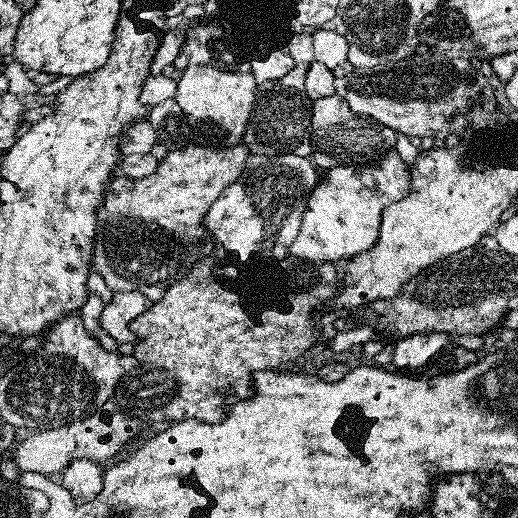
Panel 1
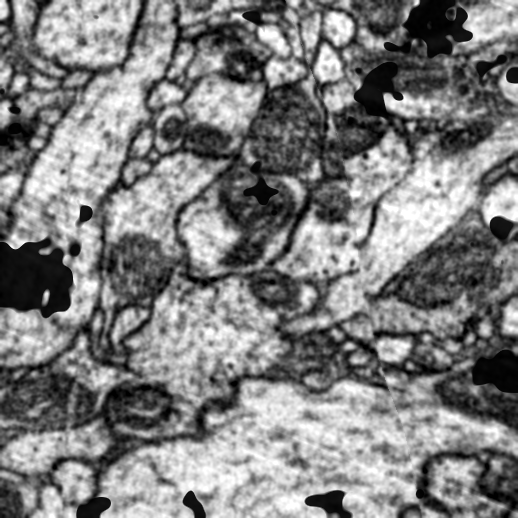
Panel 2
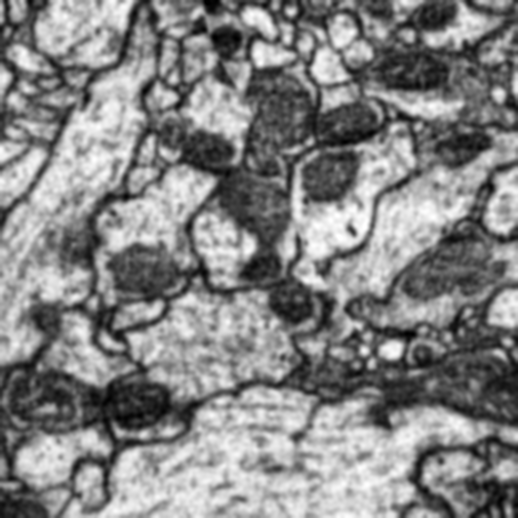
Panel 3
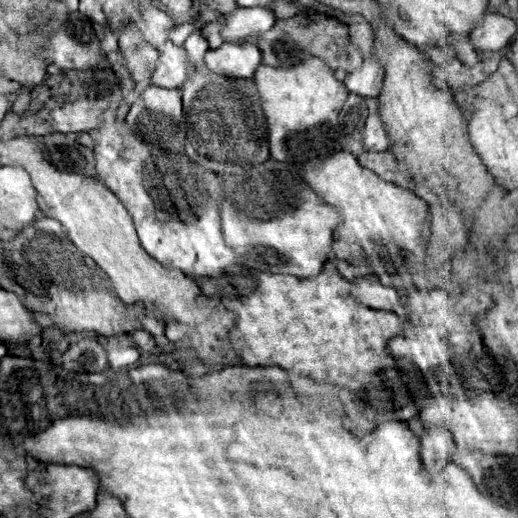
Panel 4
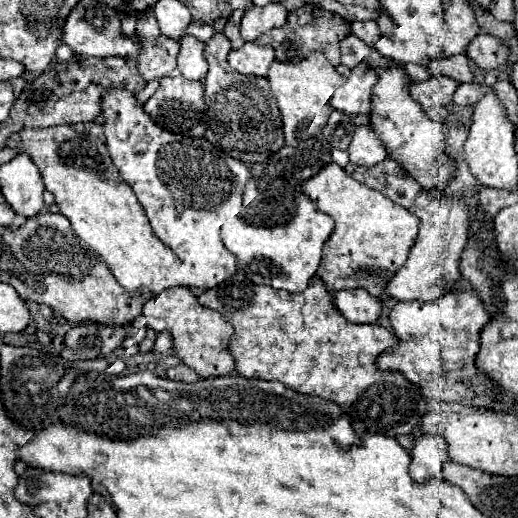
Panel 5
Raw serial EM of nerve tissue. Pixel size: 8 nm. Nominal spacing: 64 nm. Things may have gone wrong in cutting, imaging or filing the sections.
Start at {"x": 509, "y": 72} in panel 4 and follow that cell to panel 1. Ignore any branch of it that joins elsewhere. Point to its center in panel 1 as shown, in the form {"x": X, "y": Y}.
{"x": 35, "y": 114}

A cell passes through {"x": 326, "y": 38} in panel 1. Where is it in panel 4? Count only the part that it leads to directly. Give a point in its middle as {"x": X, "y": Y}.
{"x": 154, "y": 26}

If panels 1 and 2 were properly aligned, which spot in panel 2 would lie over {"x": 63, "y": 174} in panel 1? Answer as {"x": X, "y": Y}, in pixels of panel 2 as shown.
{"x": 78, "y": 192}

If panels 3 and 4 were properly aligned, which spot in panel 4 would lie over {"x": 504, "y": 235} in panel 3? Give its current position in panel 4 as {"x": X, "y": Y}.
{"x": 9, "y": 235}

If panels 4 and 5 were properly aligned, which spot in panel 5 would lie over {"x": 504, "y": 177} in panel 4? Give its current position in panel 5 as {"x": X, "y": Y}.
{"x": 497, "y": 196}

